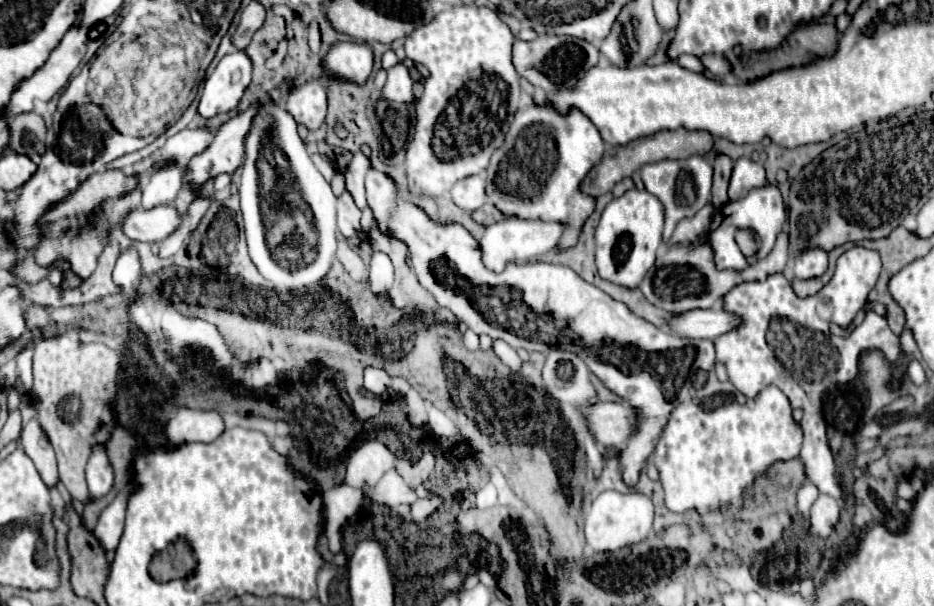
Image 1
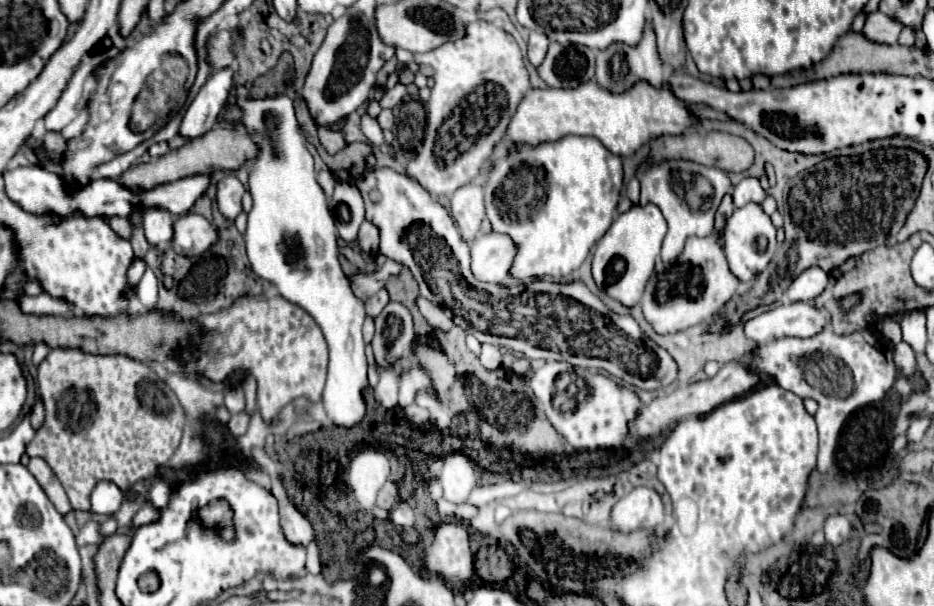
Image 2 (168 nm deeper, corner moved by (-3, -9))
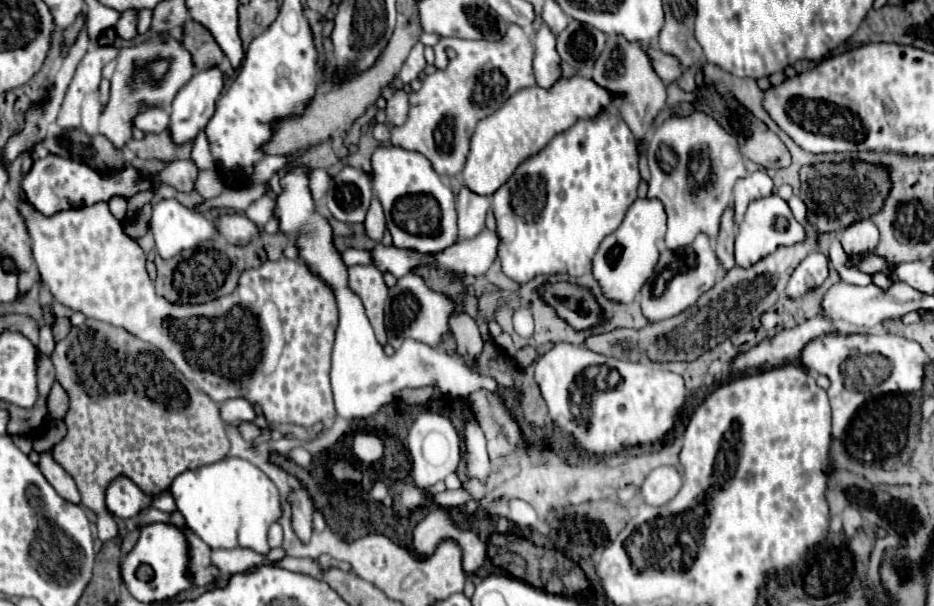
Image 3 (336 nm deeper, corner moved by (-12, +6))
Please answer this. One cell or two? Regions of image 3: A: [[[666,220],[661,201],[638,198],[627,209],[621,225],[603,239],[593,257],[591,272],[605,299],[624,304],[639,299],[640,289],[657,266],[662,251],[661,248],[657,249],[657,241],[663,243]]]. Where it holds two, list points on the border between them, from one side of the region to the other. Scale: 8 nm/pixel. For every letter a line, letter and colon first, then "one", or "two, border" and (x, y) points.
A: one

